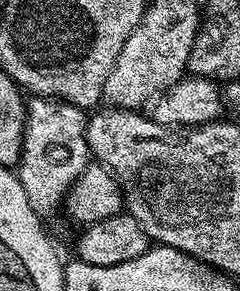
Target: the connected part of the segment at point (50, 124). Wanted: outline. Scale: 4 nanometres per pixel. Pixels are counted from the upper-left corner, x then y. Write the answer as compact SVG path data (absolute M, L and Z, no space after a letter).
M32 97L27 100L18 174L22 189L26 189L26 201L30 201L37 215L47 217L59 203L61 206L72 182L88 168L87 134L86 115L81 108L58 99Z

